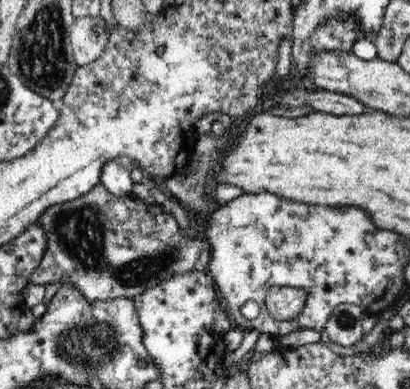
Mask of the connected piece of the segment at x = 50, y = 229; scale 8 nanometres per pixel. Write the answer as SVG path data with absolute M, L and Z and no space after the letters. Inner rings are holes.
M101 183L75 200L54 204L36 223L46 230L48 251L38 269L32 273L29 283L44 286L48 283L71 281L87 301L136 297L139 293L162 283L166 278L192 271L194 265L199 263L200 251L207 245L204 239L184 240L176 219L162 207L149 205L133 195L114 195Z

